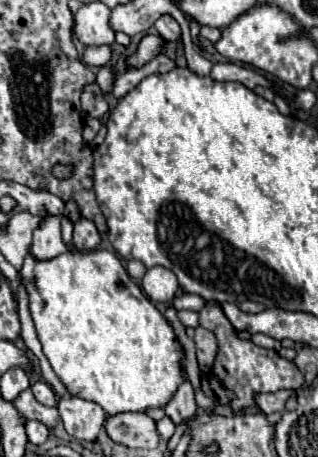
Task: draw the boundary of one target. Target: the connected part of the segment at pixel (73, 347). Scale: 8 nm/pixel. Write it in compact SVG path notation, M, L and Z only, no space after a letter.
M95 250L95 252L67 252L67 254L61 254L49 262L37 262L31 254L25 258L25 264L21 268L21 276L23 276L23 282L27 286L27 292L29 292L29 298L31 298L31 316L33 316L33 322L35 322L35 328L37 328L37 336L43 344L43 354L49 358L55 374L61 378L61 382L67 386L67 390L71 394L77 394L77 396L83 396L87 400L93 400L97 402L109 416L115 416L115 414L123 414L123 412L147 412L147 410L153 410L153 408L165 408L169 404L169 400L173 398L173 394L177 392L177 388L187 380L185 378L185 368L183 368L183 362L185 362L185 352L183 352L183 346L179 344L173 328L169 326L169 322L163 318L163 314L155 308L155 304L143 294L143 290L131 280L131 276L127 274L127 270L121 266L119 258L107 250Z

